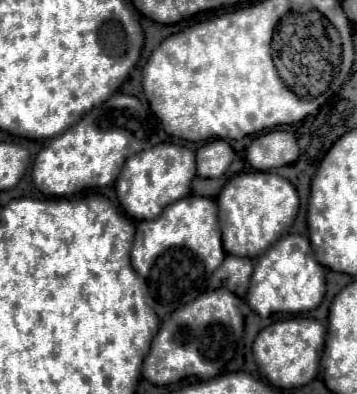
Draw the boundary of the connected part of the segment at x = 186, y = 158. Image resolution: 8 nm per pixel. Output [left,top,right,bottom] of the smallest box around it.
[115,143,195,221]

